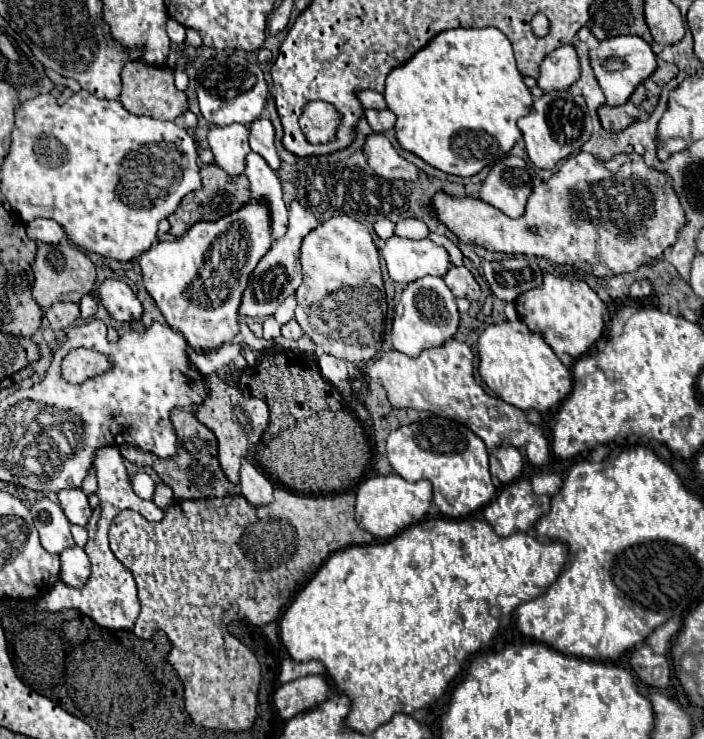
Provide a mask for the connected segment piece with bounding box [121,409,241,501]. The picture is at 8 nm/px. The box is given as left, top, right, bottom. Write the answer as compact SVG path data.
M173 411L173 427L177 427L177 437L181 443L181 451L177 459L157 459L155 455L143 453L143 451L133 451L133 447L121 447L121 455L131 461L137 467L149 467L149 459L153 459L151 467L155 473L167 483L175 499L187 501L187 499L211 499L211 497L227 497L227 495L239 495L241 489L225 479L225 473L219 467L217 459L217 437L211 429L207 429L203 423L197 421L193 413L187 411Z

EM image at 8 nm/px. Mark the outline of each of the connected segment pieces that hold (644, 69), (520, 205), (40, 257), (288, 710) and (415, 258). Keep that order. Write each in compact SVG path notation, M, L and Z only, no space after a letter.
M621 35L607 41L601 41L599 49L591 51L591 65L595 77L607 97L607 105L623 105L633 95L635 87L645 81L657 69L657 57L651 51L651 45L635 35Z
M503 157L487 175L487 179L483 181L483 187L481 187L481 199L493 207L497 207L499 211L503 211L505 215L517 219L525 213L525 201L531 193L531 175L529 175L529 169L531 165L519 157Z
M41 243L37 247L37 259L33 263L33 273L35 273L33 297L43 309L49 309L53 303L59 303L59 301L79 303L83 295L93 291L95 279L97 279L95 265L73 243L63 245L63 247L61 245L45 245L45 243Z
M307 675L281 685L273 695L273 703L279 711L279 717L287 721L323 703L327 699L327 693L329 683L325 675Z
M393 235L385 241L383 257L389 269L389 277L395 283L413 283L425 275L445 277L451 259L445 247L433 243L431 239L411 241Z

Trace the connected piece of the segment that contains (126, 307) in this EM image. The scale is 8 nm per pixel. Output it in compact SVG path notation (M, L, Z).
M107 279L103 285L97 289L97 293L91 293L93 297L99 297L107 311L117 319L117 321L141 321L143 317L143 307L131 287L123 281L113 281Z

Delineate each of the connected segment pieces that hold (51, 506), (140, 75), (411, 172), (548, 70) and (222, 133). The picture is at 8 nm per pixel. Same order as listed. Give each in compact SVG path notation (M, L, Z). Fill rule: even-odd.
M43 497L31 507L31 517L39 531L39 539L45 551L59 555L61 551L75 547L71 535L71 523L57 503Z
M127 61L121 71L123 91L119 101L123 107L133 115L147 115L155 119L167 119L173 121L183 115L187 109L187 97L183 91L179 91L173 83L173 69L157 67L157 65L145 65L141 61Z
M373 133L365 143L365 155L373 171L385 179L415 181L421 175L421 169L403 159L385 135Z
M563 45L543 59L537 83L543 91L563 91L569 89L579 77L581 65L577 51L573 45Z
M241 123L229 127L213 127L207 135L217 165L231 177L245 173L245 159L251 151L249 129Z

